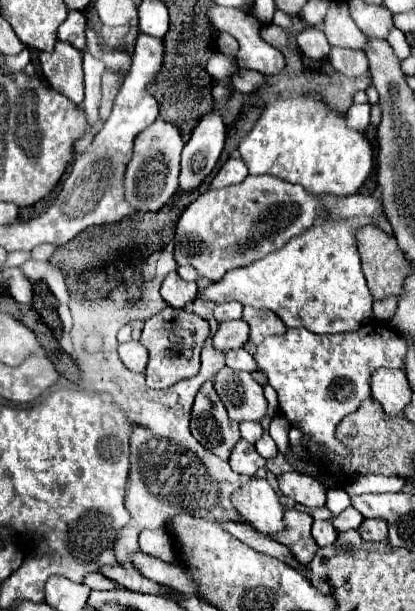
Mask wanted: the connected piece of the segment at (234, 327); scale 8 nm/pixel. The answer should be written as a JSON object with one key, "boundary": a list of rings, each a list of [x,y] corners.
{"boundary":[[[230,320],[230,322],[222,322],[212,338],[212,346],[216,350],[228,352],[228,350],[236,350],[242,348],[248,342],[248,324],[244,320]]]}

